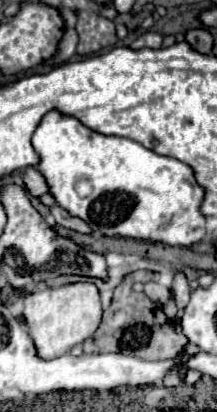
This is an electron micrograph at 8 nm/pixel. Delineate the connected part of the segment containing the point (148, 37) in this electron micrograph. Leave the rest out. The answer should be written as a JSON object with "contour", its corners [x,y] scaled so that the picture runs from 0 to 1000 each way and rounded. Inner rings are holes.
{"contour":[[[668,78],[668,83],[650,83],[594,117],[604,117],[604,121],[650,121],[650,117],[705,117],[705,121],[724,121],[724,117],[742,112],[742,97],[751,97],[742,83]]]}

